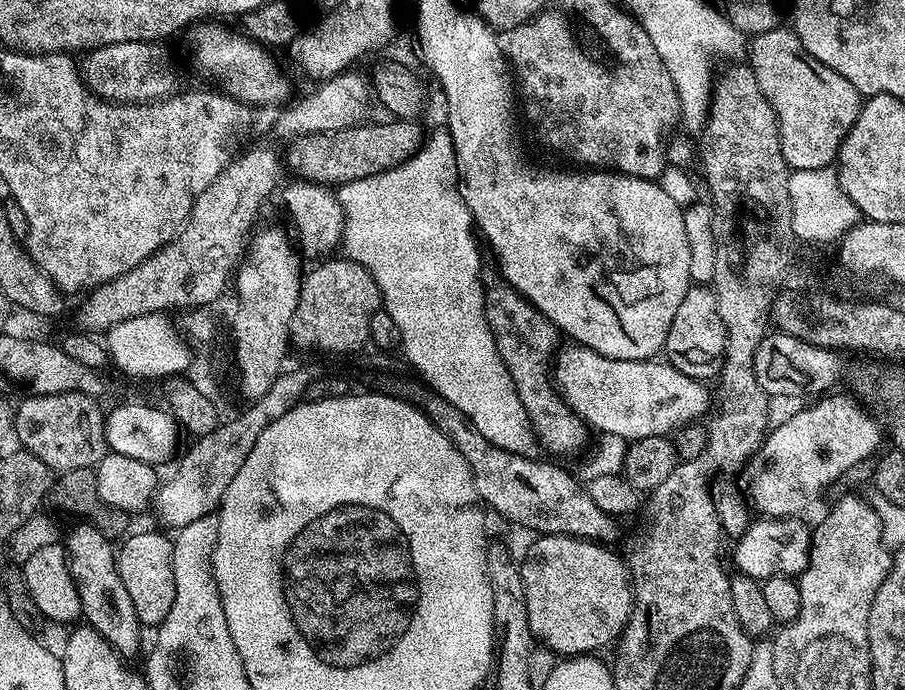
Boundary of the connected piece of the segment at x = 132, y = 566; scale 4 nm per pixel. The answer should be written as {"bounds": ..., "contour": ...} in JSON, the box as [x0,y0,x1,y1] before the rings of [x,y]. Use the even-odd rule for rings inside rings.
{"bounds":[116,531,174,626],"contour":[[[163,531],[135,532],[119,545],[116,552],[118,574],[122,574],[122,583],[130,593],[130,602],[134,602],[134,614],[138,614],[141,625],[158,626],[166,618],[166,614],[170,614],[170,606],[174,606],[172,540],[164,537]]]}

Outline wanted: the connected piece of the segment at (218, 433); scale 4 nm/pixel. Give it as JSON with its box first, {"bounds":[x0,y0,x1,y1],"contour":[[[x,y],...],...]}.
{"bounds":[154,368,322,530],"contour":[[[296,368],[281,372],[279,378],[262,394],[262,398],[251,401],[245,412],[237,414],[233,420],[225,419],[216,425],[210,434],[197,436],[191,441],[192,445],[184,452],[180,461],[177,459],[176,473],[168,481],[159,485],[154,497],[154,512],[160,515],[165,529],[179,530],[190,526],[190,522],[198,522],[198,518],[213,515],[219,509],[222,498],[226,494],[226,486],[234,482],[234,474],[242,470],[242,462],[250,458],[250,450],[254,450],[254,442],[262,438],[262,430],[282,414],[290,414],[307,397],[310,382],[314,382],[322,374],[321,369]]]}

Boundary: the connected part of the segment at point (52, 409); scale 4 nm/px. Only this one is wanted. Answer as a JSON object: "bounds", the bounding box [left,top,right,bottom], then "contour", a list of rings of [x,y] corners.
{"bounds":[14,392,110,473],"contour":[[[77,392],[66,394],[46,394],[45,396],[25,395],[20,405],[14,408],[14,436],[21,440],[23,447],[52,469],[53,473],[82,470],[83,468],[95,469],[103,456],[107,456],[110,449],[104,440],[105,409],[100,409],[101,401],[94,396],[83,396]]]}

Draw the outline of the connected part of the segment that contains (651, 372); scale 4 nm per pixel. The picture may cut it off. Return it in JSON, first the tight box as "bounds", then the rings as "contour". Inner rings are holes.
{"bounds":[554,343,714,442],"contour":[[[573,343],[571,347],[572,348],[567,348],[567,346],[561,347],[558,355],[555,357],[554,384],[559,391],[561,400],[567,404],[569,410],[571,410],[575,416],[579,416],[580,419],[588,425],[589,429],[596,431],[597,428],[597,433],[621,436],[623,440],[629,442],[635,442],[635,440],[648,440],[651,436],[664,436],[667,432],[669,432],[669,434],[675,433],[677,430],[686,427],[687,424],[691,424],[699,421],[701,418],[707,417],[710,409],[713,407],[714,396],[711,391],[708,393],[709,385],[705,383],[705,381],[695,380],[686,374],[682,374],[673,364],[669,364],[667,362],[661,362],[661,364],[659,364],[659,359],[656,358],[650,360],[615,360],[609,356],[598,354],[592,348],[585,348],[582,344]]]}

